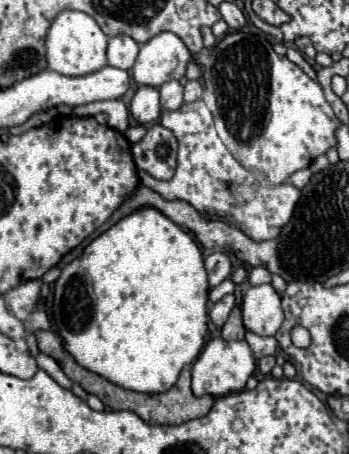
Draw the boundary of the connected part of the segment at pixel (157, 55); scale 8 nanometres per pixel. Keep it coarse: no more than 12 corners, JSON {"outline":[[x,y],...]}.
{"outline":[[174,33],[140,45],[132,79],[162,87],[192,55]]}

